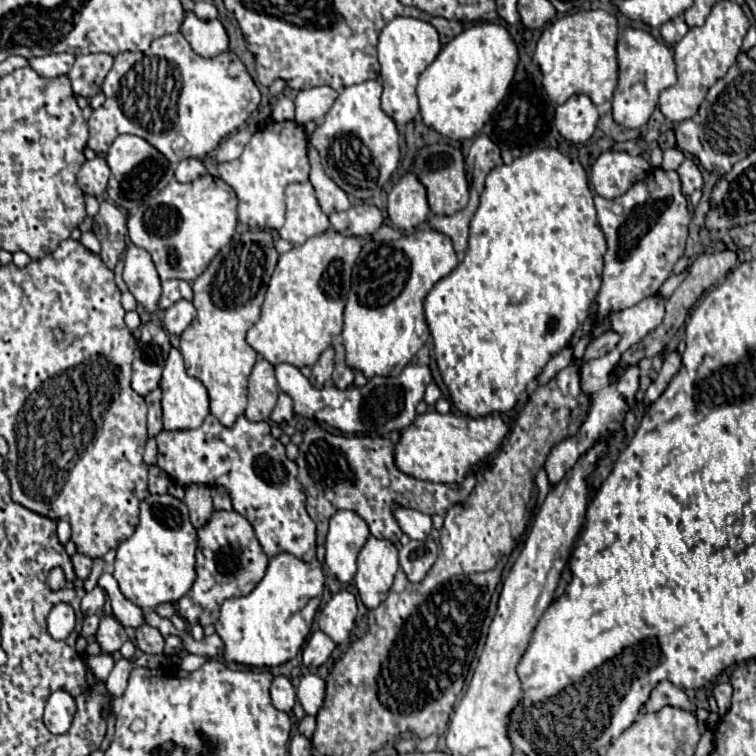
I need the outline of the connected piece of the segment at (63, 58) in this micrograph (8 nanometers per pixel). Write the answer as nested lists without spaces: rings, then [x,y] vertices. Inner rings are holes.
[[[51,53],[45,57],[33,57],[29,59],[29,65],[43,77],[59,77],[69,73],[71,65],[75,61],[75,55],[71,53]]]

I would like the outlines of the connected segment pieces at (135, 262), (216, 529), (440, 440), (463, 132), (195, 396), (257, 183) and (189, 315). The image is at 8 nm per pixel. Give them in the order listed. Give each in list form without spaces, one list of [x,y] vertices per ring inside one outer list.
[[[133,243],[127,247],[123,279],[129,291],[135,295],[137,303],[143,305],[145,311],[153,313],[161,295],[161,281],[151,261],[151,255],[141,247],[135,247]]]
[[[213,511],[211,519],[199,529],[197,579],[187,595],[179,599],[179,615],[189,625],[207,627],[219,619],[219,607],[225,599],[245,597],[263,579],[269,557],[255,537],[251,523],[237,511]]]
[[[437,411],[417,415],[417,419],[399,433],[399,441],[395,443],[395,465],[405,475],[423,481],[435,483],[461,483],[465,473],[483,457],[497,451],[503,437],[507,433],[507,425],[501,417],[465,417],[465,415],[441,415]]]
[[[475,23],[453,37],[421,73],[417,95],[423,123],[451,139],[473,139],[503,101],[519,61],[509,31],[497,23]]]
[[[171,349],[163,377],[161,377],[161,391],[163,391],[163,425],[169,431],[175,429],[195,429],[203,423],[203,419],[209,415],[209,395],[203,383],[191,375],[187,375],[183,367],[183,357],[179,349]]]
[[[295,121],[267,123],[247,143],[239,159],[219,163],[219,177],[231,185],[239,199],[239,221],[249,227],[281,229],[285,223],[285,187],[309,179],[307,171],[307,135]]]
[[[181,299],[177,301],[175,305],[171,305],[165,315],[163,315],[163,327],[169,331],[169,333],[175,333],[175,335],[181,335],[187,325],[193,321],[195,317],[195,307],[191,301],[187,299]]]

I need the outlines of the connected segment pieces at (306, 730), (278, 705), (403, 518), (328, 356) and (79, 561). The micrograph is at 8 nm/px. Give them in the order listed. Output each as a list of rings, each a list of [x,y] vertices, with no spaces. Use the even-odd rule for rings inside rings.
[[[305,715],[305,717],[299,721],[299,733],[305,735],[307,739],[311,739],[311,737],[313,737],[313,731],[315,731],[315,717]]]
[[[275,677],[271,683],[271,703],[275,709],[289,713],[295,705],[295,689],[287,677]]]
[[[395,505],[393,515],[395,515],[401,531],[405,535],[409,535],[409,539],[427,539],[429,537],[431,527],[433,527],[429,515],[425,515],[421,511],[415,511],[415,509],[399,507],[399,505]]]
[[[329,347],[327,351],[323,351],[323,355],[319,357],[319,361],[313,365],[309,381],[311,381],[311,385],[313,385],[313,387],[321,389],[323,385],[327,385],[327,383],[329,383],[331,373],[333,373],[333,349]]]
[[[75,553],[75,555],[71,557],[71,561],[73,561],[75,575],[77,575],[79,579],[89,577],[89,571],[91,571],[91,557],[87,557],[87,555],[83,555],[83,553]]]

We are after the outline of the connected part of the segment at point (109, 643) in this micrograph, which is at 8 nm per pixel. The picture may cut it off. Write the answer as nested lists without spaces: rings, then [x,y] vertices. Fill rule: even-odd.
[[[103,613],[103,615],[101,615],[101,621],[99,621],[99,631],[97,631],[97,641],[99,641],[101,649],[103,649],[105,653],[119,651],[121,645],[123,645],[127,639],[129,639],[127,629],[125,629],[113,615]]]

